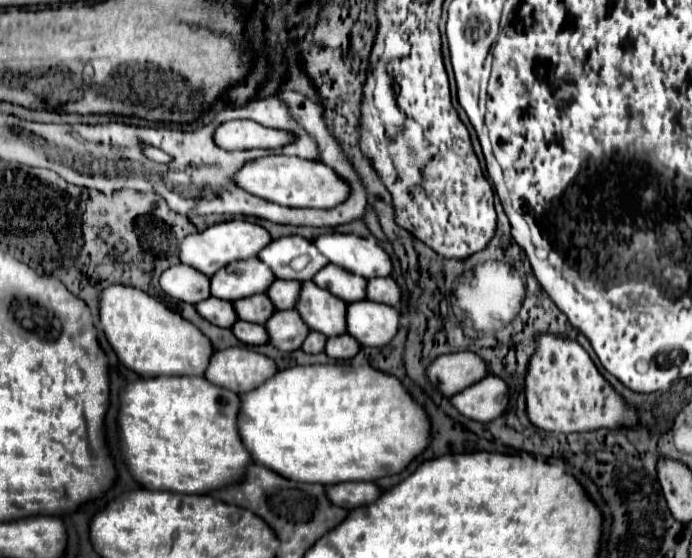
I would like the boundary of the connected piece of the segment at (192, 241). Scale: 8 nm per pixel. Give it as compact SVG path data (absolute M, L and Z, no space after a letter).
M229 220L229 222L213 224L213 226L205 228L203 232L195 232L195 234L185 236L179 246L179 258L183 264L199 270L201 274L213 276L219 268L227 266L229 262L247 260L247 258L257 256L259 250L263 250L269 242L271 242L271 236L265 228L251 224L247 220Z

